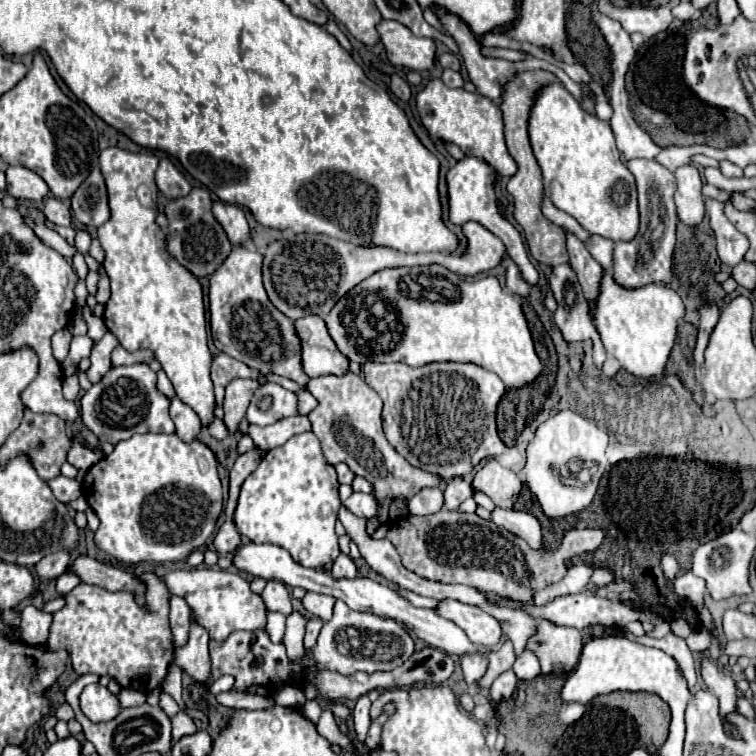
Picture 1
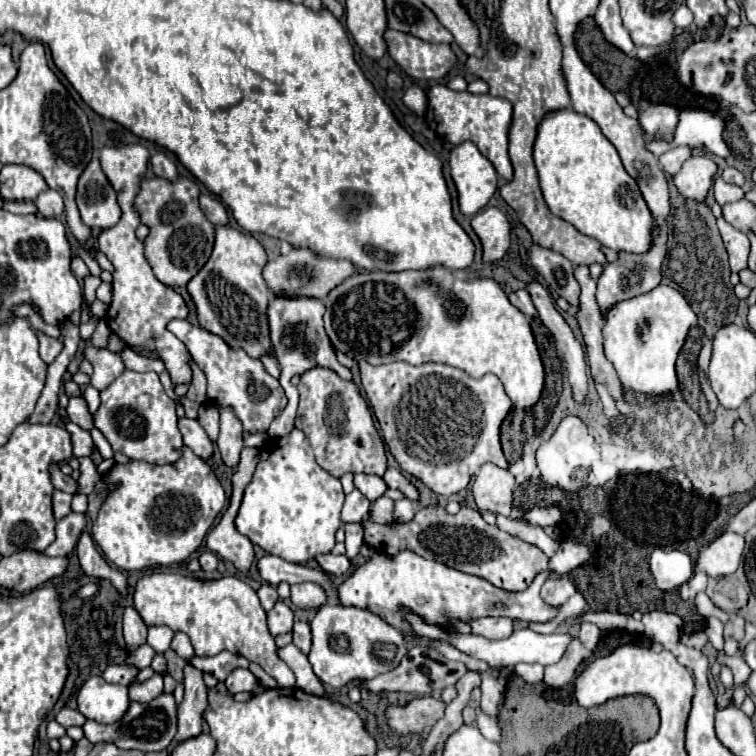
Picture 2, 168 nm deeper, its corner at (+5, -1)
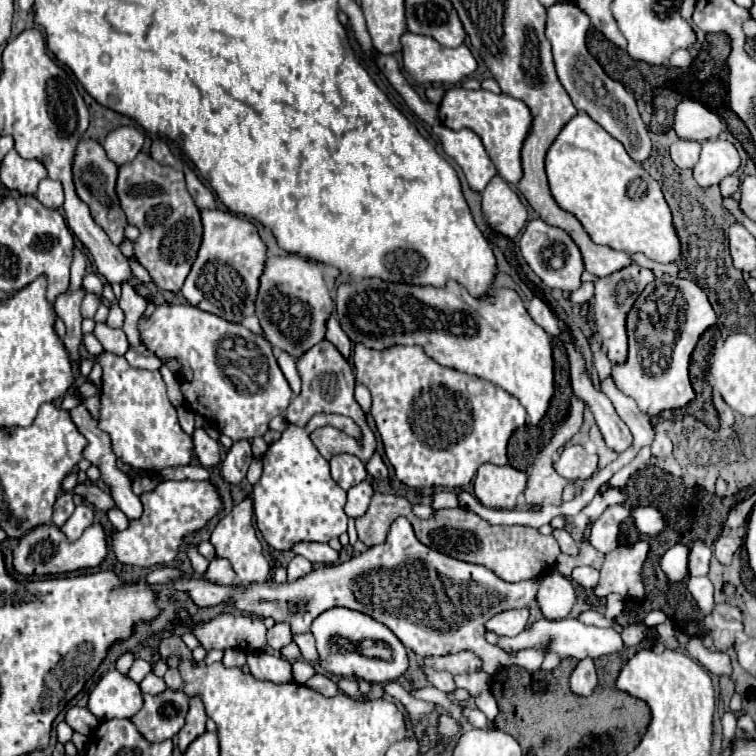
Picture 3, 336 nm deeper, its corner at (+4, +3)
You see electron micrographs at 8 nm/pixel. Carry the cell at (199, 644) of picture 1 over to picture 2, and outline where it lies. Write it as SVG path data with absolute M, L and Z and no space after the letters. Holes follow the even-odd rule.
M190 664L184 668L184 686L186 686L184 700L178 706L176 742L184 742L202 732L202 714L204 708L208 706L206 684L202 680L202 672Z

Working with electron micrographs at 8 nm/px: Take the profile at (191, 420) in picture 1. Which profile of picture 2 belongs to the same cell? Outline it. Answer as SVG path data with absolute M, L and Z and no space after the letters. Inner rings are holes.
M182 418L180 422L180 432L184 436L184 444L198 456L208 460L214 452L214 444L208 438L208 434L204 432L204 428L198 424L198 420L190 420L190 418Z

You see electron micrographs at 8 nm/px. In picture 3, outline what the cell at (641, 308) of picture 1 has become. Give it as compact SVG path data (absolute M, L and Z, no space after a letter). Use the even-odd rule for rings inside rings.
M657 276L637 296L635 306L627 316L629 356L625 364L613 364L613 380L621 392L635 398L645 414L683 408L695 398L689 382L689 358L699 336L717 322L717 316L707 300L707 294L691 280Z

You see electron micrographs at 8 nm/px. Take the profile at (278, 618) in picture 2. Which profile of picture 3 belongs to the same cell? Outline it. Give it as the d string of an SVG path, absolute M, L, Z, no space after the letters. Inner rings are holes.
M277 622L269 632L267 632L267 644L275 650L279 650L281 646L291 642L291 632L289 632L289 624L281 624Z

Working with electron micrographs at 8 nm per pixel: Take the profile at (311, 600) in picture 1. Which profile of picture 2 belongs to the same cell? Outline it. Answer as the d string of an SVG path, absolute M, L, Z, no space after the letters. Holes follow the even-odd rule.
M300 582L290 586L290 600L298 608L320 608L326 604L326 592L316 582Z

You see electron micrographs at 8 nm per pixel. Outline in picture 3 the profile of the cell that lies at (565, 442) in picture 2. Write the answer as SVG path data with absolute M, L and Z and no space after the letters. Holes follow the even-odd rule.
M571 444L561 450L559 458L553 462L553 468L557 470L557 474L561 474L567 480L587 480L597 470L597 460L593 458L593 466L591 466L591 456L587 458L583 446Z

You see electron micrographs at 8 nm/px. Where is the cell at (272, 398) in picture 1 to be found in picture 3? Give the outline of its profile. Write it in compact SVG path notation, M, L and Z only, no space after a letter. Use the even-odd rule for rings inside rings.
M159 304L149 320L141 318L139 330L143 344L153 350L157 358L161 358L163 362L167 358L177 358L183 362L183 374L179 382L185 396L185 406L205 416L231 440L251 440L255 436L263 436L267 432L269 420L281 416L289 406L293 392L277 366L277 360L271 352L271 344L261 336L251 334L245 326L231 324L191 304Z

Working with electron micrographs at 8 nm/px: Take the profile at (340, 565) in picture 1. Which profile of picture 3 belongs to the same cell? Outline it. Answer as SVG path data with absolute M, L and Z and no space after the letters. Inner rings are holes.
M299 542L293 546L295 554L305 556L313 564L335 564L339 560L339 552L333 550L329 544L319 544L319 542Z

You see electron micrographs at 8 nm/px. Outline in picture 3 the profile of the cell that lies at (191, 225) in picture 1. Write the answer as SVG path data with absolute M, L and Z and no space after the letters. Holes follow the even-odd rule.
M141 152L131 164L119 168L117 194L129 224L141 230L141 236L133 244L139 264L149 272L159 290L179 292L197 258L203 236L201 210L187 192L185 174L171 166L161 166Z

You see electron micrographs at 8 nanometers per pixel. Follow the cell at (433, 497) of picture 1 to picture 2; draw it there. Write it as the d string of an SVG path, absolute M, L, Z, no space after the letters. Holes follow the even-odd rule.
M388 466L388 470L384 472L382 480L388 484L388 488L398 488L398 490L402 490L402 492L406 494L406 498L410 498L410 500L416 500L416 498L418 498L418 490L400 474L398 468Z

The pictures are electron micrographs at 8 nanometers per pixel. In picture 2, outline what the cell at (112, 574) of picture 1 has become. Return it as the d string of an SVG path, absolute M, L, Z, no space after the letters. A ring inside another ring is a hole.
M150 574L140 578L132 598L146 626L168 626L174 632L184 632L196 650L196 656L214 656L228 650L260 664L275 678L278 688L292 688L296 684L294 672L276 654L276 644L266 624L266 612L262 610L256 592L236 576L202 582L180 574Z

